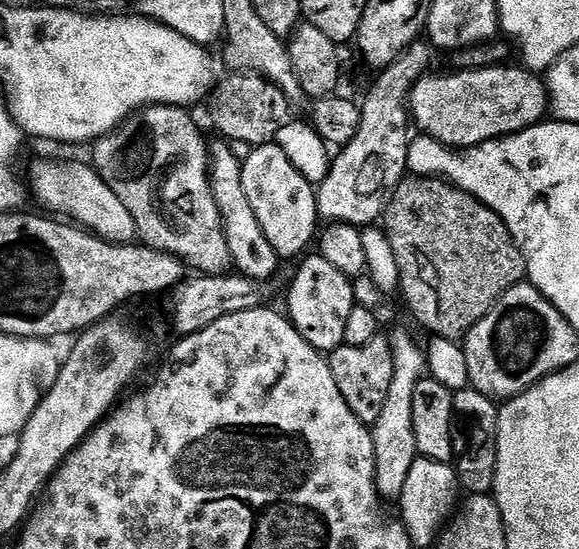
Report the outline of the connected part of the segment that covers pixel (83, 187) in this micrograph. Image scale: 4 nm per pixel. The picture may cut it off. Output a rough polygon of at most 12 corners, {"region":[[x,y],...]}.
{"region":[[35,163],[48,212],[107,243],[136,242],[135,222],[94,166]]}

